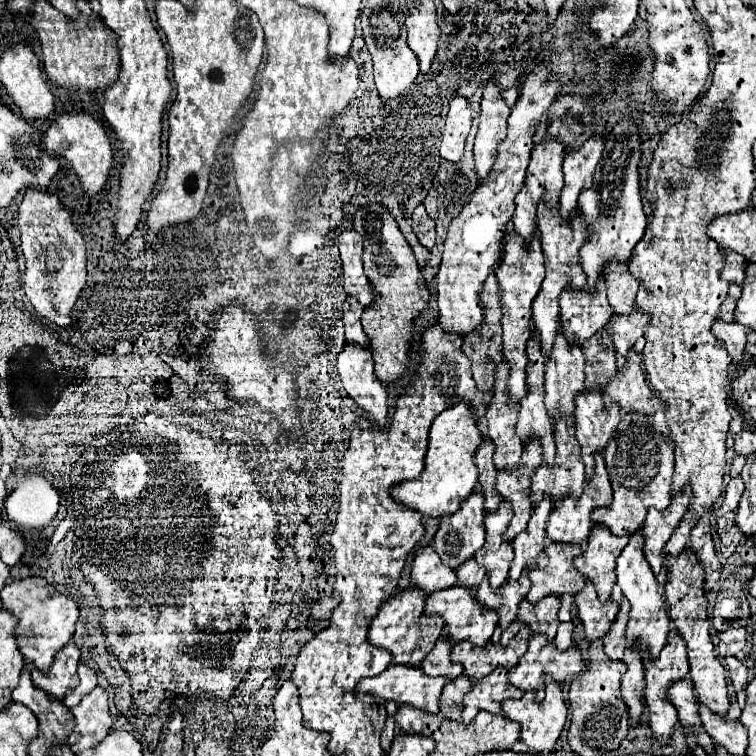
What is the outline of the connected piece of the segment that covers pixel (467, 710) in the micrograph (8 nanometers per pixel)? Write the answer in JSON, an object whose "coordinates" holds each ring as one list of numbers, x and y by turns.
{"coordinates":[[497,668,489,676,475,682,467,698,463,698,463,714,461,720,469,724,479,710,487,710,493,714,501,712,501,702,511,696,511,684,507,678,507,670]]}

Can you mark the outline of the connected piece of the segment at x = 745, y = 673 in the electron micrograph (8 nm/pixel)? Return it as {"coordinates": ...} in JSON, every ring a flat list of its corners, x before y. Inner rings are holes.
{"coordinates":[[727,658,727,666,729,666,729,674,731,674,731,682,733,682,733,688,739,692,747,686,749,682,749,670,743,662,739,662,737,658]]}

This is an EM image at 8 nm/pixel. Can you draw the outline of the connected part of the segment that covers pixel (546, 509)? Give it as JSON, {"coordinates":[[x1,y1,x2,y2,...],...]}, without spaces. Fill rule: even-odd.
{"coordinates":[[545,494,543,500,535,506,529,526,513,540,515,560,511,564,509,578,519,578,523,568,543,569,547,566,548,559,544,554,545,544,547,544,545,522,547,522,551,510,553,510,553,500,549,494]]}

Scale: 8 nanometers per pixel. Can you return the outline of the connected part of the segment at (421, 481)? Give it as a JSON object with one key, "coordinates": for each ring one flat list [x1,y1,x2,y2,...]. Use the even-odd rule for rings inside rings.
{"coordinates":[[459,402,453,408,441,412,433,420,429,430,429,448,425,454,423,472,419,474,419,478,395,484,389,490,391,498,411,510,417,510,427,518,455,514,459,510,459,504,473,492,473,486,477,484,477,466,473,462,473,456,481,440,483,434,479,432,477,420,465,402]]}

